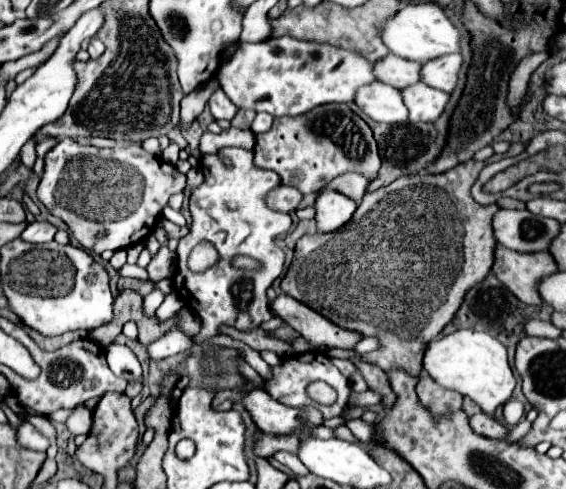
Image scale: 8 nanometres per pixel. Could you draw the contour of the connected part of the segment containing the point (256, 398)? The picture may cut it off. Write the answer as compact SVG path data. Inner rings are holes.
M261 389L247 391L243 395L243 407L249 411L253 423L265 433L289 435L293 429L309 431L321 425L323 421L321 413L315 407L305 407L305 409L285 407Z

